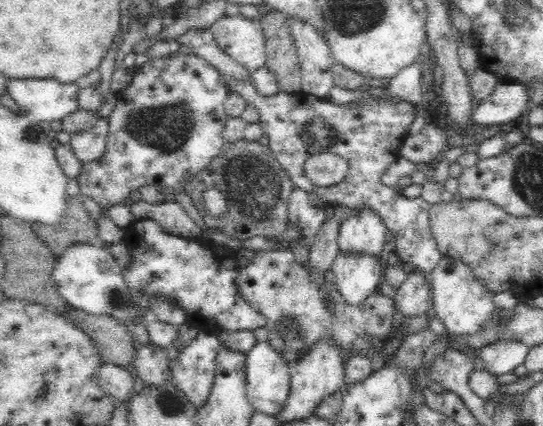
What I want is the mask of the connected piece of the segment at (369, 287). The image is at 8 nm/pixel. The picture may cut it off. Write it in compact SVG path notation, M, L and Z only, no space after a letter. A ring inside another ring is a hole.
M338 253L331 270L335 286L342 300L354 308L360 308L378 292L382 279L382 257Z

